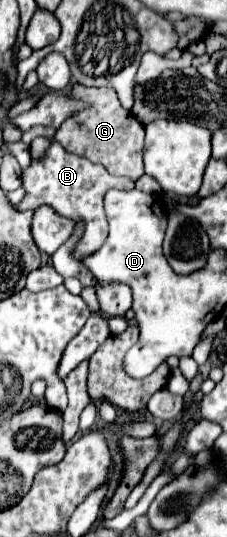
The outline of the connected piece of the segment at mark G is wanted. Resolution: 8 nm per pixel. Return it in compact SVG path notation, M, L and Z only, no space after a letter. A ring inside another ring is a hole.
M75 84L71 90L73 98L85 100L91 108L67 118L59 128L55 140L67 150L77 156L85 156L91 162L103 164L113 176L127 176L137 180L143 176L143 138L145 130L143 124L127 110L123 110L117 92L113 88L87 88Z

